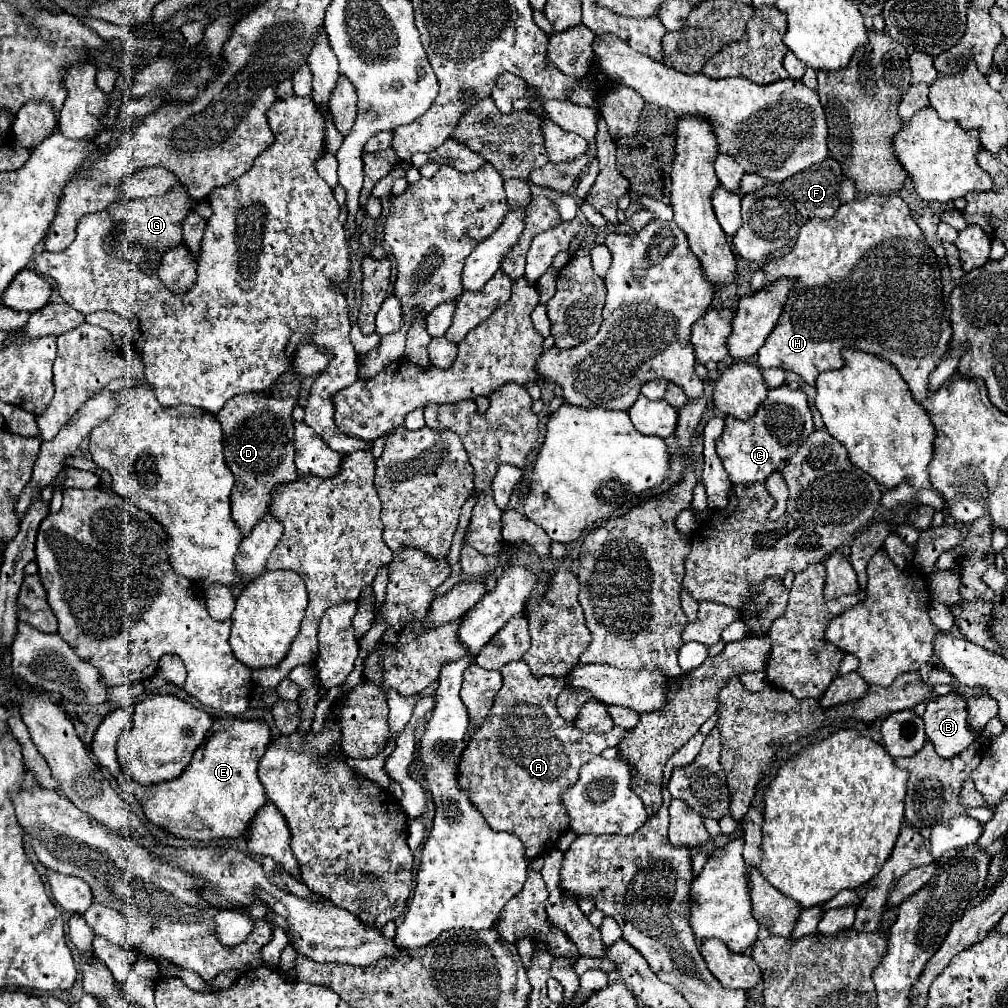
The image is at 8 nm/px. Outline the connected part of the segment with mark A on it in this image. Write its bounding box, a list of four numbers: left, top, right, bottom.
[461,660,625,860]

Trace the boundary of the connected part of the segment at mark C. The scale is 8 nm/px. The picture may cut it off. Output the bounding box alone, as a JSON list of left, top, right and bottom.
[717,386,813,486]

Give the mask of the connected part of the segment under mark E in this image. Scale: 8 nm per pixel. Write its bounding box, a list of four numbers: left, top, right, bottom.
[91,706,271,840]

